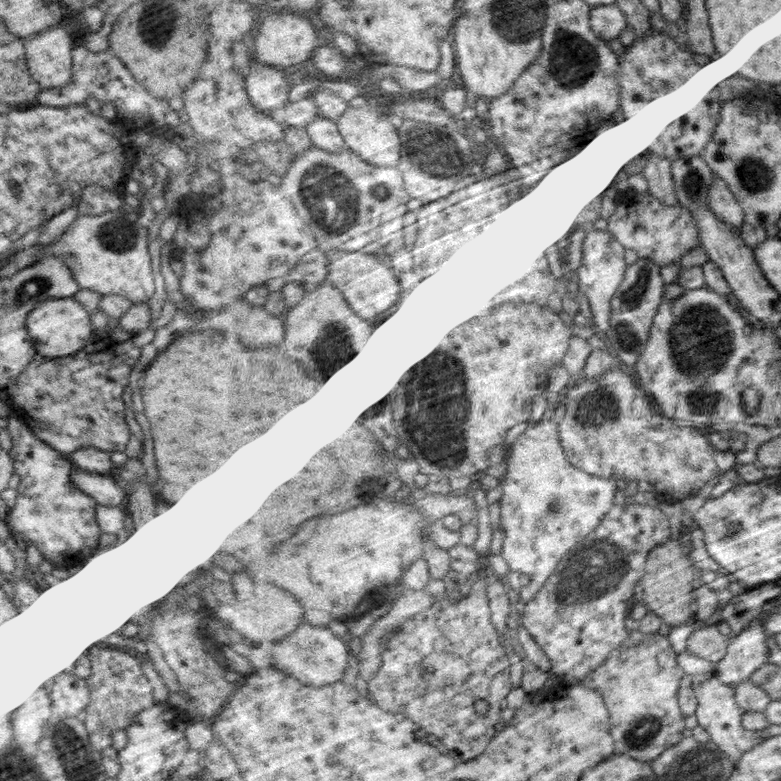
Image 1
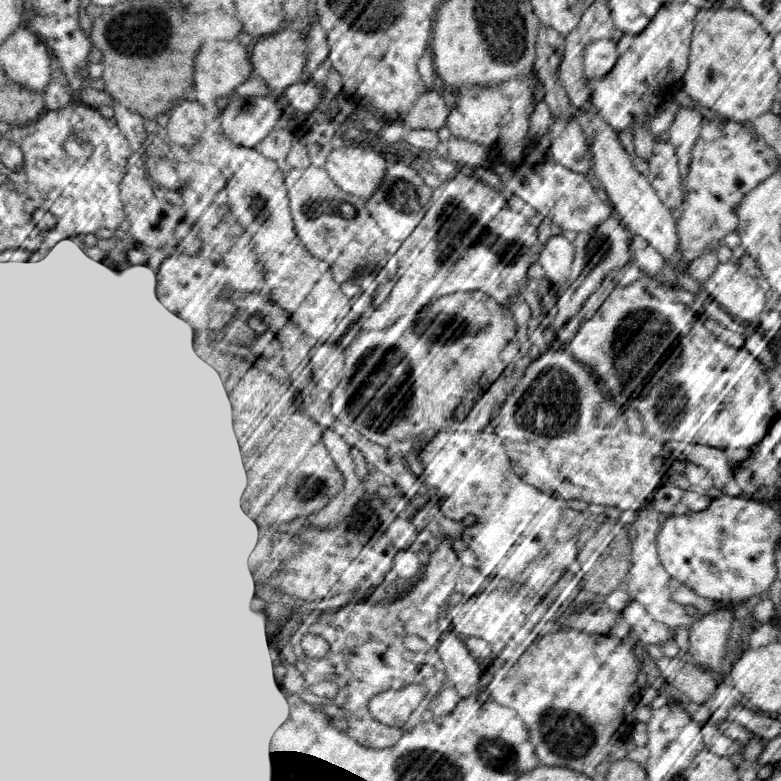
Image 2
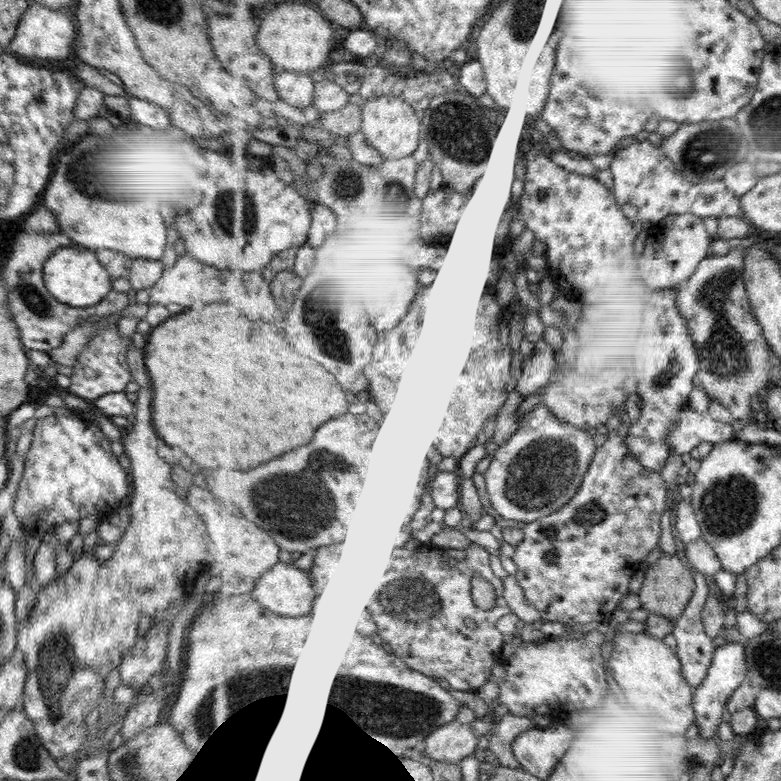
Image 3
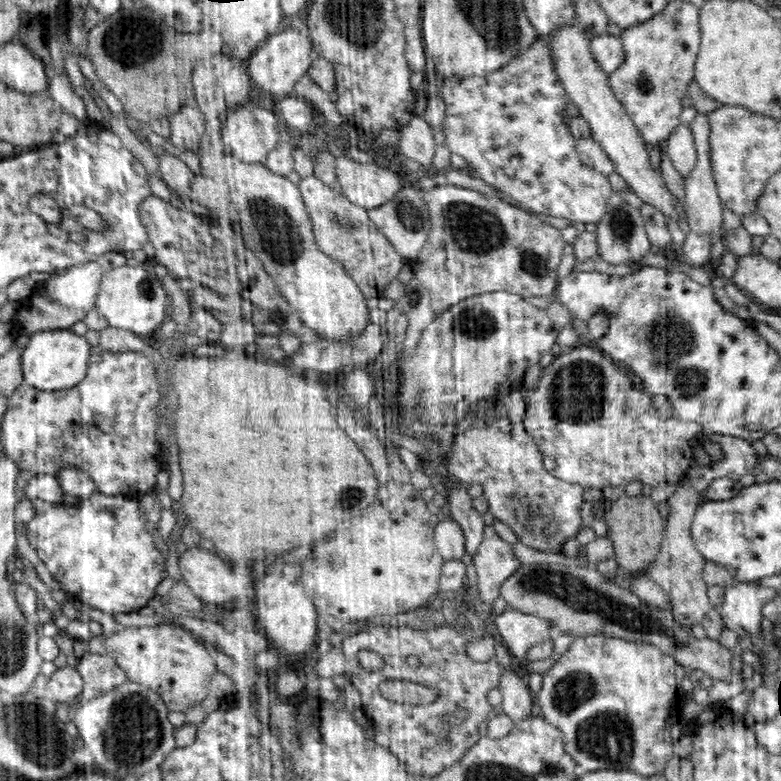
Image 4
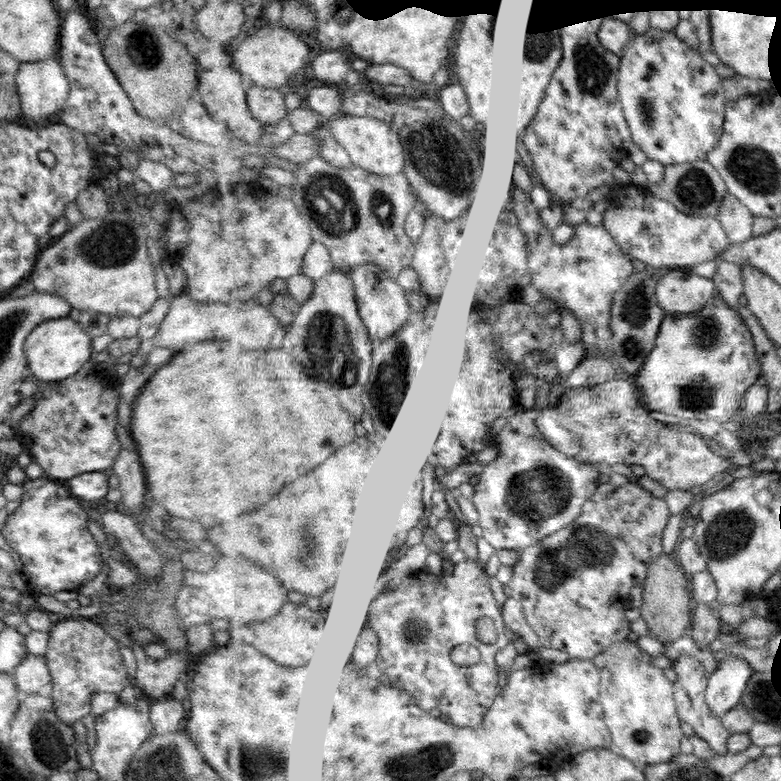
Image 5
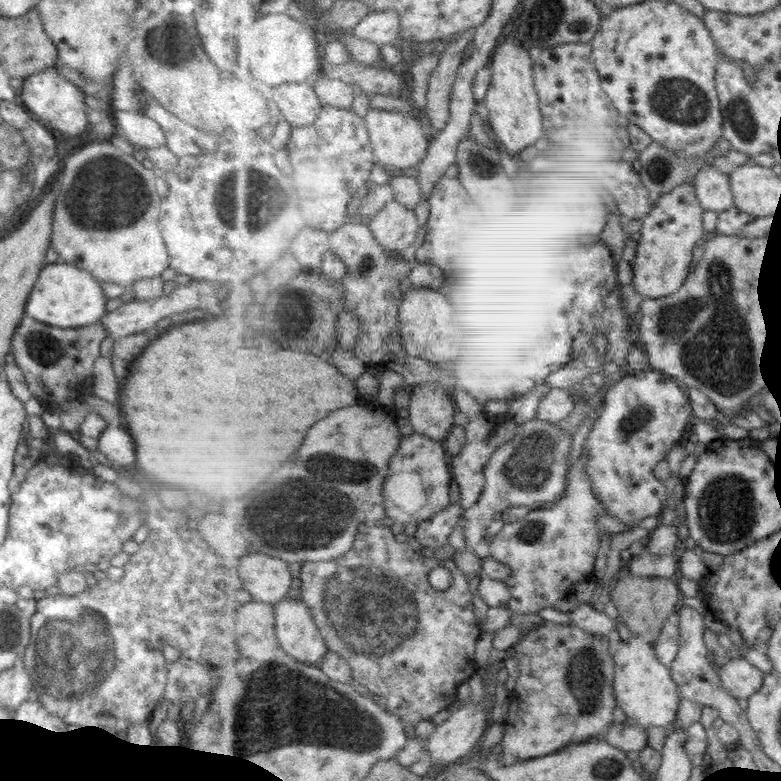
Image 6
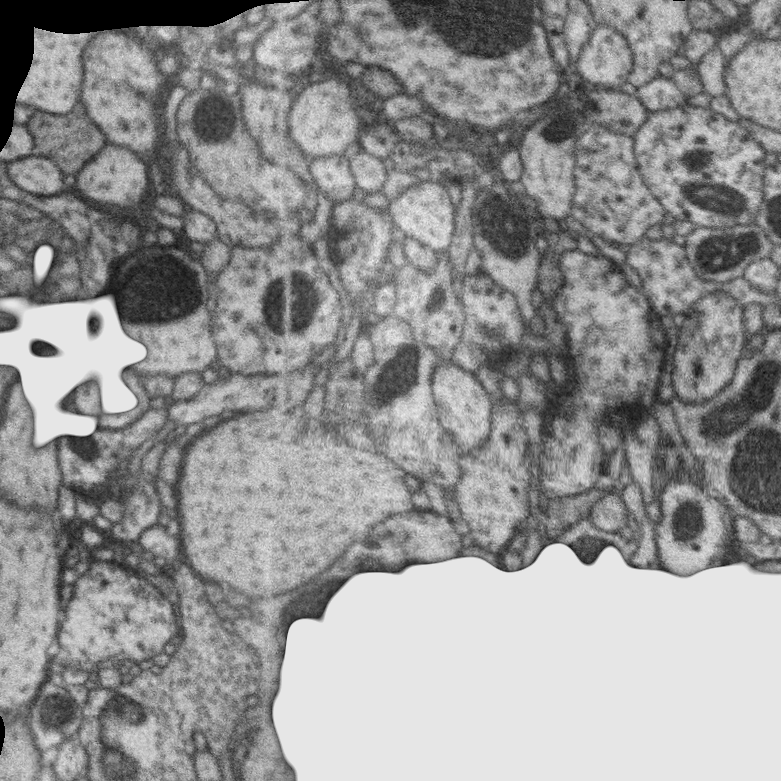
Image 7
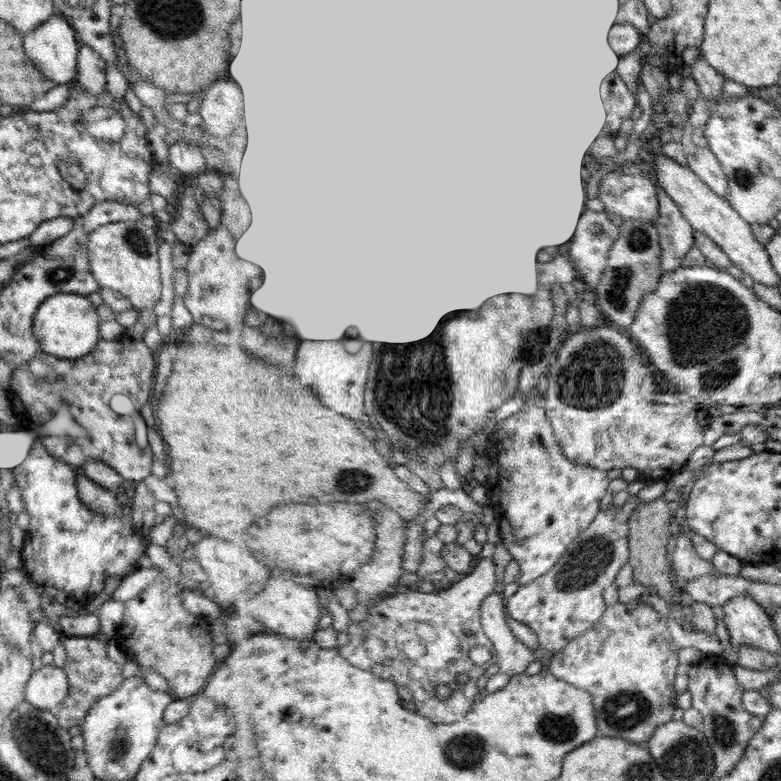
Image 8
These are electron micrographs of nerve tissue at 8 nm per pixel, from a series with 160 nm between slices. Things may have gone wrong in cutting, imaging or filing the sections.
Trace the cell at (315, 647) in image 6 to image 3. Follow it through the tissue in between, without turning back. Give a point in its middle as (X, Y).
(287, 590)

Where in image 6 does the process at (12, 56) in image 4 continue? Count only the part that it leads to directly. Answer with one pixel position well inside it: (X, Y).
(58, 104)

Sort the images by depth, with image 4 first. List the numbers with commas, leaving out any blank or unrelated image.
4, 2, 8, 1, 5, 3, 7, 6

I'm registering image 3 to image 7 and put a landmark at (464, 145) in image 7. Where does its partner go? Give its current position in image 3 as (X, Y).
(429, 66)

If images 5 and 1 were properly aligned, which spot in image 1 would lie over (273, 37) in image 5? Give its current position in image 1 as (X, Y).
(278, 28)

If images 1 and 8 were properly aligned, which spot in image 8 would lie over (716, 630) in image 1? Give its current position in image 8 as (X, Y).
(704, 610)

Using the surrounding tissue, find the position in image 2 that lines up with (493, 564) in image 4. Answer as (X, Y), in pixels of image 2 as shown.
(453, 563)

